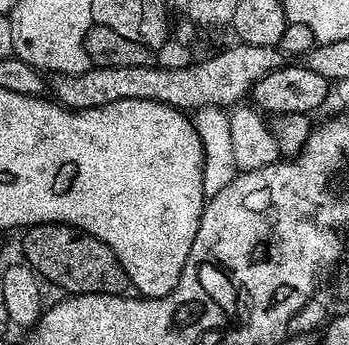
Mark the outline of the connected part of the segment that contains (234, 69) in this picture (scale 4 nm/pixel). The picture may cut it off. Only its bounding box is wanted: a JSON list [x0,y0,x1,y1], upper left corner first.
[50,43,284,110]

